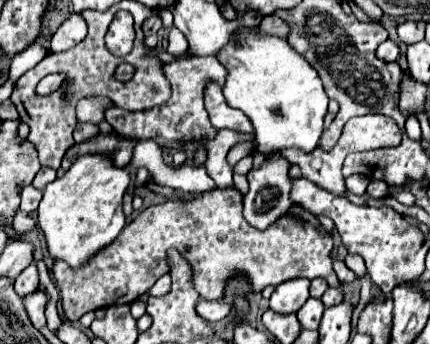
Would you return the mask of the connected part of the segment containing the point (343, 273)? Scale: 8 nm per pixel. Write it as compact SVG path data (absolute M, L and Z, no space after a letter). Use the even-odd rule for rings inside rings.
M334 261L334 271L336 271L336 275L338 275L338 281L344 283L344 285L356 281L356 273L352 273L352 271L344 265L344 261Z

